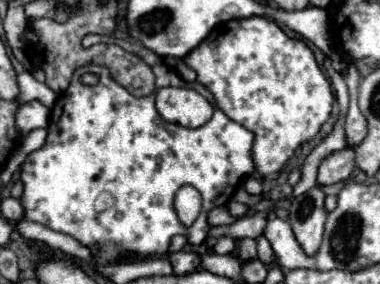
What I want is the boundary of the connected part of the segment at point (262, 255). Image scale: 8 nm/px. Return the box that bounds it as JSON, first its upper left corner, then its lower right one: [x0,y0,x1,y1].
[258,235,276,263]

